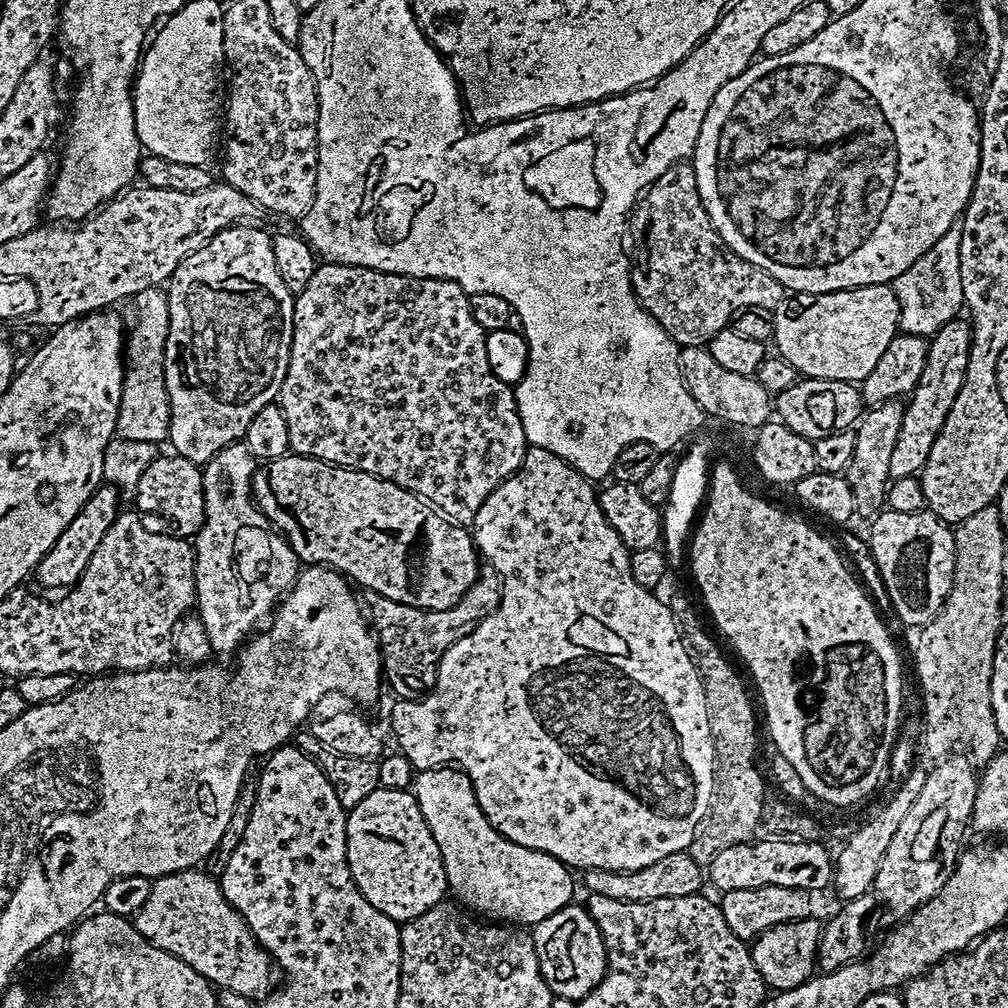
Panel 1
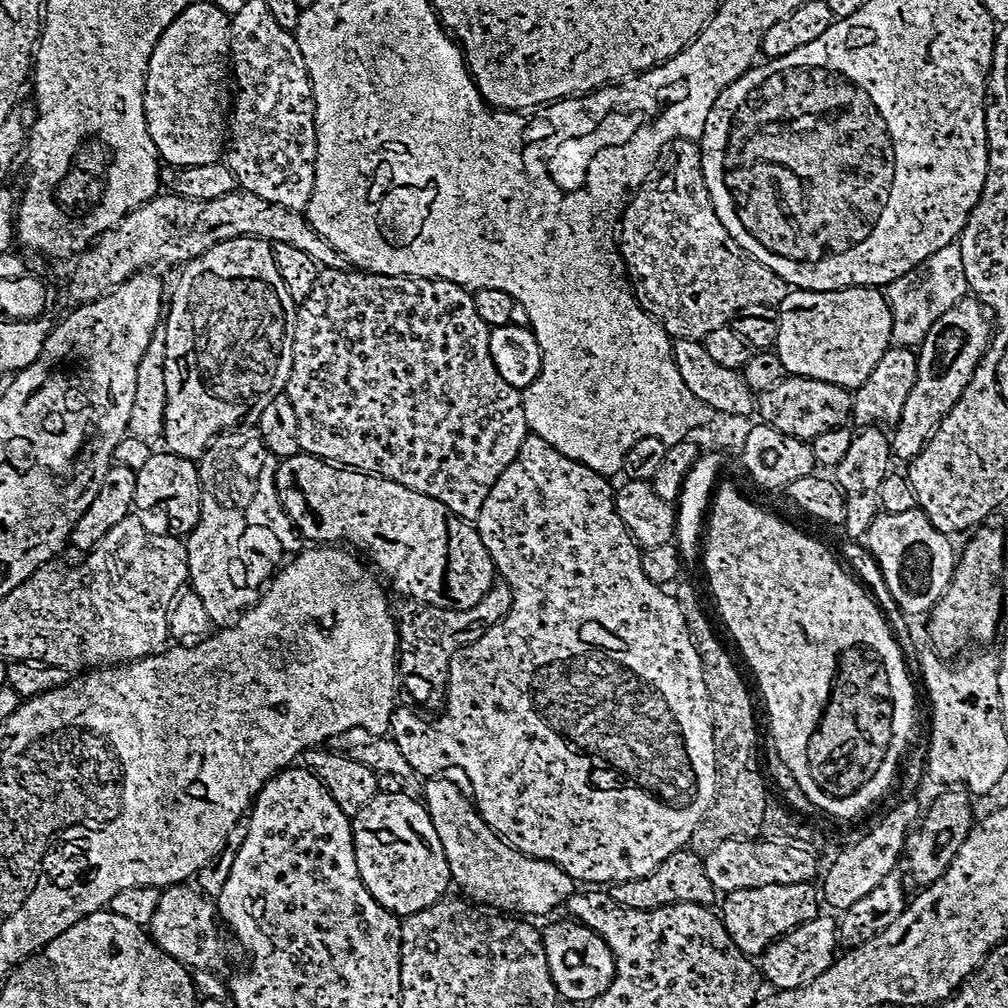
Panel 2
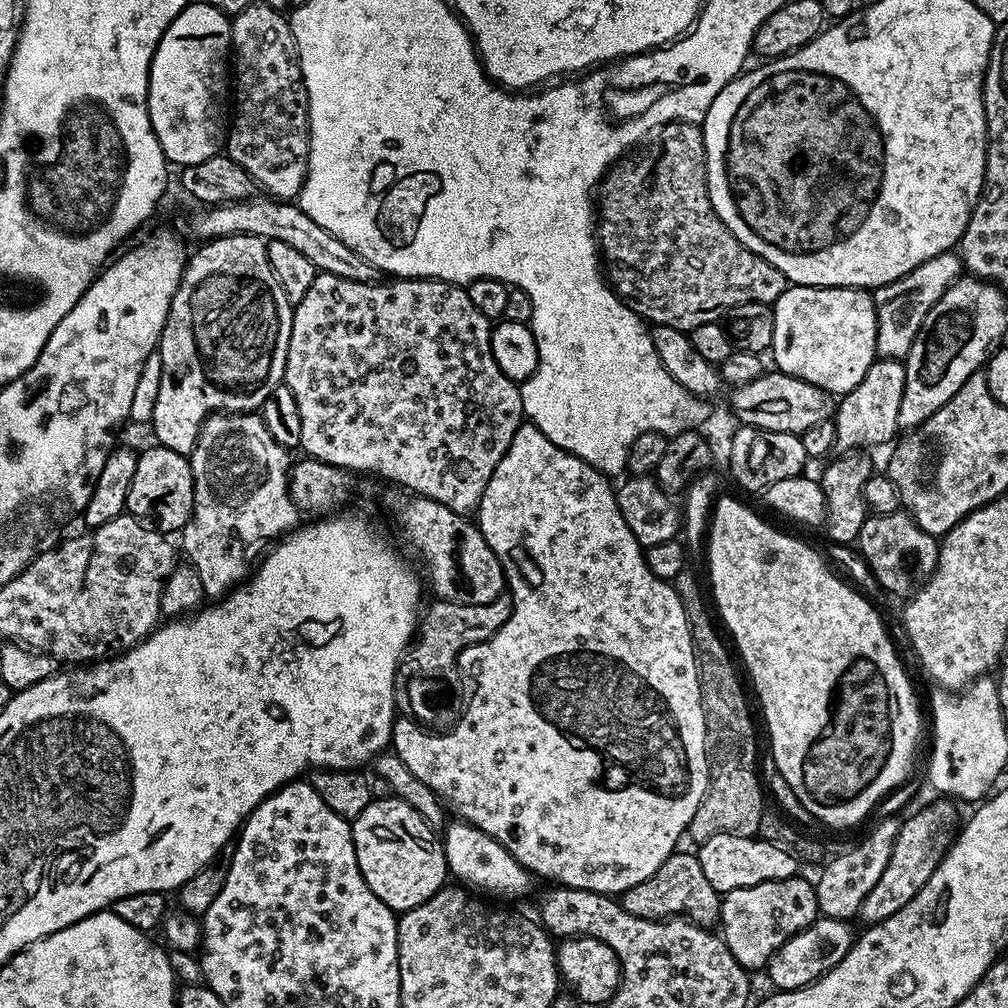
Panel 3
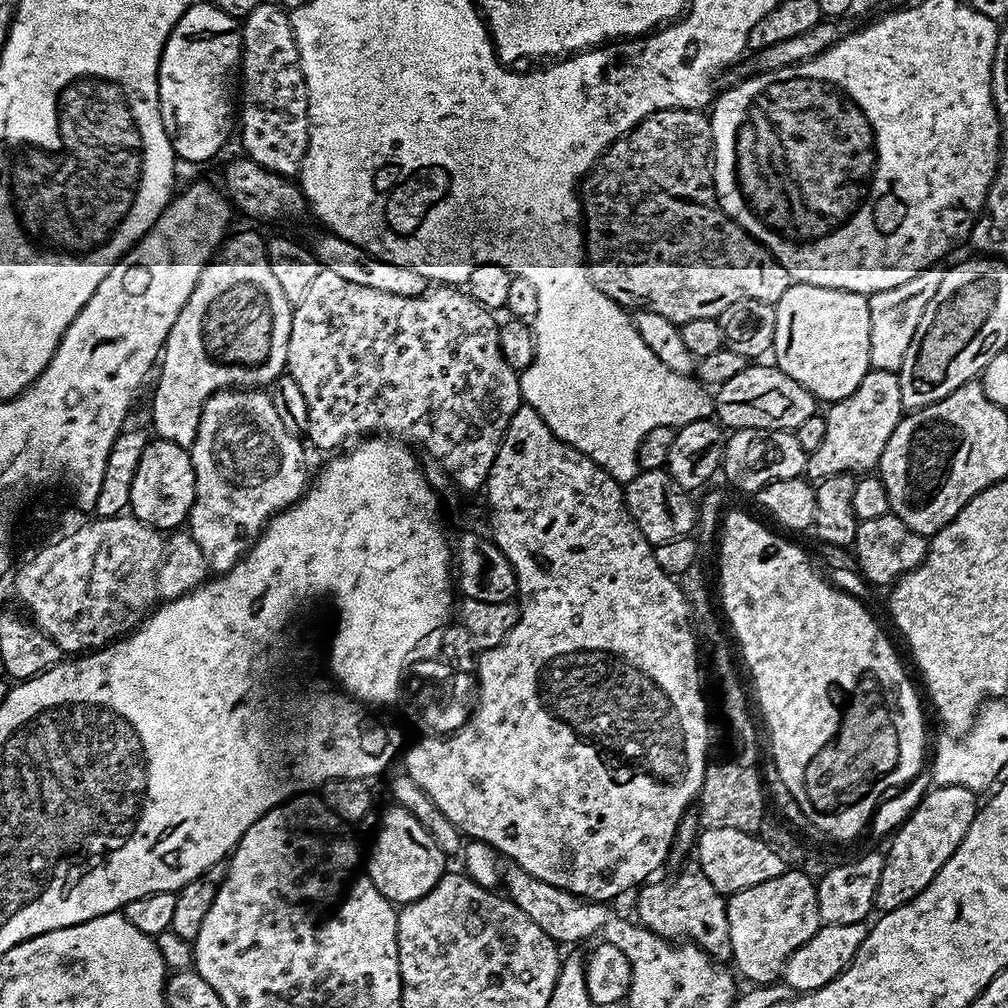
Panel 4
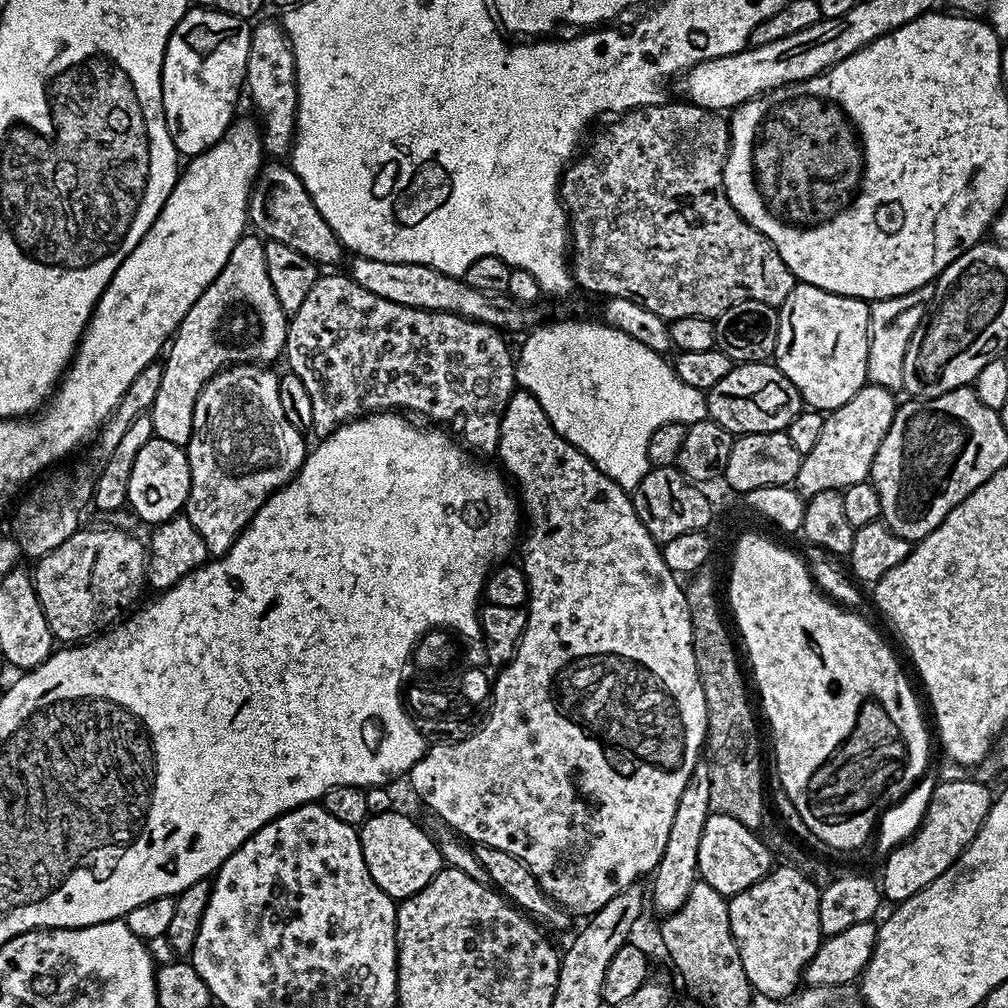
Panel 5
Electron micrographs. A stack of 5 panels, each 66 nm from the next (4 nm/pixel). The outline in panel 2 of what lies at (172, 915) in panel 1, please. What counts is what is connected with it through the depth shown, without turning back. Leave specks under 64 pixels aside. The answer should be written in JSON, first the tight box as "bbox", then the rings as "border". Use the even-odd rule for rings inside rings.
{"bbox":[146,883,225,969],"border":[[[187,883],[169,884],[161,891],[158,908],[146,928],[166,956],[174,957],[189,969],[215,969],[215,964],[224,956],[225,933],[215,903]]]}

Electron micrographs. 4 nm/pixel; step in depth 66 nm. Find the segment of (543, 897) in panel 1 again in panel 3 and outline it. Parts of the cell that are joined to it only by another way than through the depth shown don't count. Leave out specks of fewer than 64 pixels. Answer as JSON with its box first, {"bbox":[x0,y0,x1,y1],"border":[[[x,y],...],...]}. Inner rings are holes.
{"bbox":[442,822,533,900],"border":[[[467,822],[449,823],[442,832],[444,857],[448,863],[448,871],[457,876],[461,885],[488,896],[505,896],[508,900],[516,900],[524,896],[532,888],[533,873],[521,866],[504,847],[490,834],[478,830],[476,825]]]}

